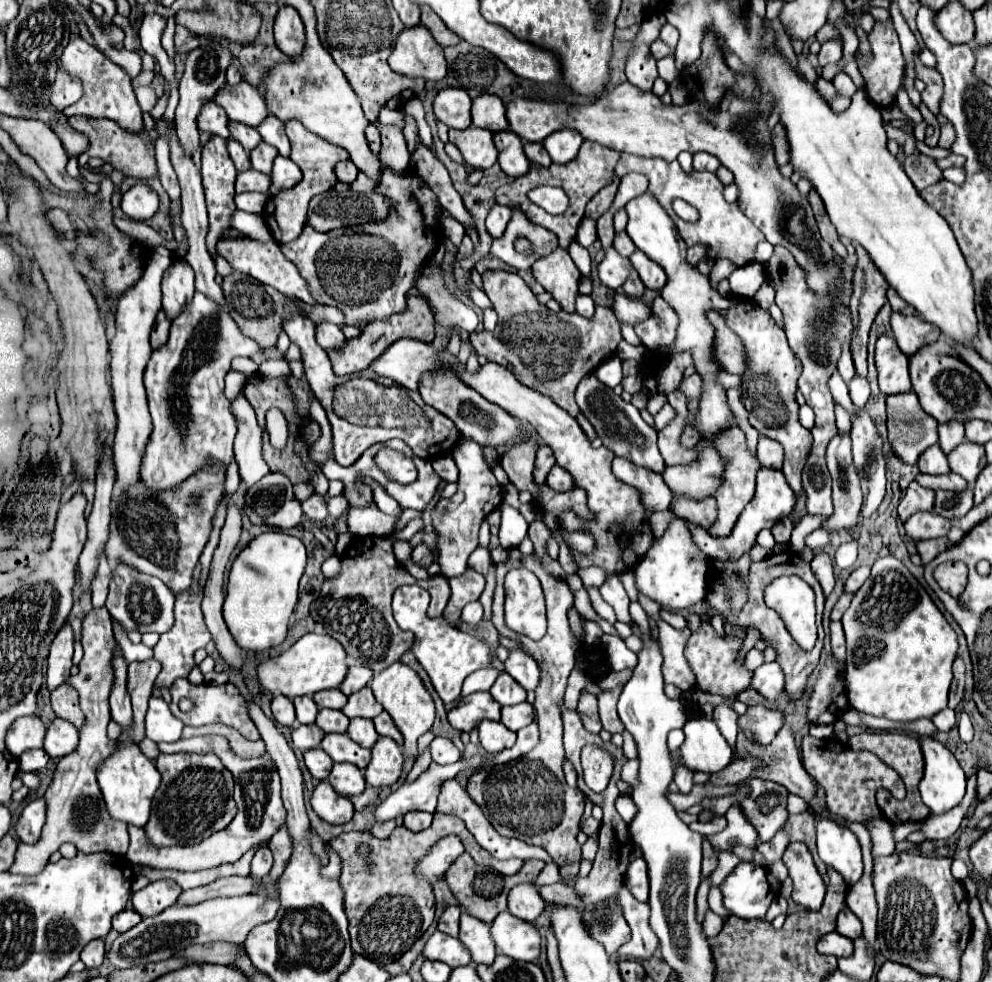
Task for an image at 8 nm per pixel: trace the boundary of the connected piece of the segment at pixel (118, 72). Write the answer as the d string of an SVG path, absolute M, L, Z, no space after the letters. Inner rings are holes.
M71 35L69 45L65 47L65 51L61 55L61 69L65 73L69 73L71 77L77 77L83 83L83 89L85 89L83 97L77 103L63 109L65 117L71 117L71 115L107 117L107 119L115 121L119 127L125 127L125 131L145 133L143 119L141 119L141 107L139 107L137 97L133 93L129 75L121 67L111 63L103 53L99 53L95 47L91 47L79 35Z

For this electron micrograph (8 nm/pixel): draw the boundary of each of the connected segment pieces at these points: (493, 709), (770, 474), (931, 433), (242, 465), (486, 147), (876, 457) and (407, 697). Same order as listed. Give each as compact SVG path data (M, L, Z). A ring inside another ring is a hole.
M473 693L469 697L463 697L451 711L449 711L449 723L459 731L471 731L475 729L483 719L499 721L501 717L501 705L491 697L491 693Z
M761 467L759 473L757 473L757 491L755 491L755 497L751 499L751 503L743 509L743 515L739 517L739 521L735 523L731 535L727 539L723 537L713 537L713 535L707 535L705 529L701 527L691 527L689 523L689 529L691 529L691 535L695 539L695 543L699 545L699 549L709 555L713 561L735 561L739 559L741 555L749 553L749 549L755 545L755 537L761 529L771 529L779 519L783 517L789 517L793 507L795 507L795 493L793 489L785 483L785 477L781 471L777 469L767 469L767 467Z
M913 391L909 393L901 393L901 395L889 395L887 397L887 431L889 431L889 443L893 447L893 453L907 465L915 465L919 455L929 449L931 445L935 445L939 441L939 433L937 433L937 421L933 417L929 417L921 405L919 399Z
M243 393L231 401L231 413L237 419L237 437L235 437L235 461L239 465L241 479L247 487L257 483L269 473L267 463L261 457L261 435L263 429L257 425L255 411Z
M470 126L469 129L449 129L449 141L459 147L467 165L475 169L489 169L497 161L493 133L487 129Z
M861 409L859 415L853 417L851 439L853 439L853 461L861 475L863 487L861 517L867 519L877 511L885 497L885 457L881 451L883 441L865 409Z
M393 663L391 667L387 667L385 671L381 671L379 675L373 677L371 689L373 689L375 699L391 715L397 729L405 737L405 745L403 745L405 753L403 755L405 757L417 757L417 737L427 733L431 729L431 725L433 725L433 719L435 719L433 699L429 695L429 691L425 689L421 677L411 667L407 667L403 663Z

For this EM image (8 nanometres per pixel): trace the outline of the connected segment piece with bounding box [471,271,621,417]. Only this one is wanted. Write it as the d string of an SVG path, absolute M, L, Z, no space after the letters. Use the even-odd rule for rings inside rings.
M485 271L481 277L483 291L491 299L499 321L493 333L483 331L471 335L471 345L477 355L507 367L523 385L551 397L559 407L575 417L579 407L573 395L579 381L617 353L621 327L613 311L609 307L597 307L591 319L581 317L579 313L553 313L547 311L547 307L537 305L535 295L517 273Z

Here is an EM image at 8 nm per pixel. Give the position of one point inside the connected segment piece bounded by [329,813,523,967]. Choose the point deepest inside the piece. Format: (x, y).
(388, 907)

